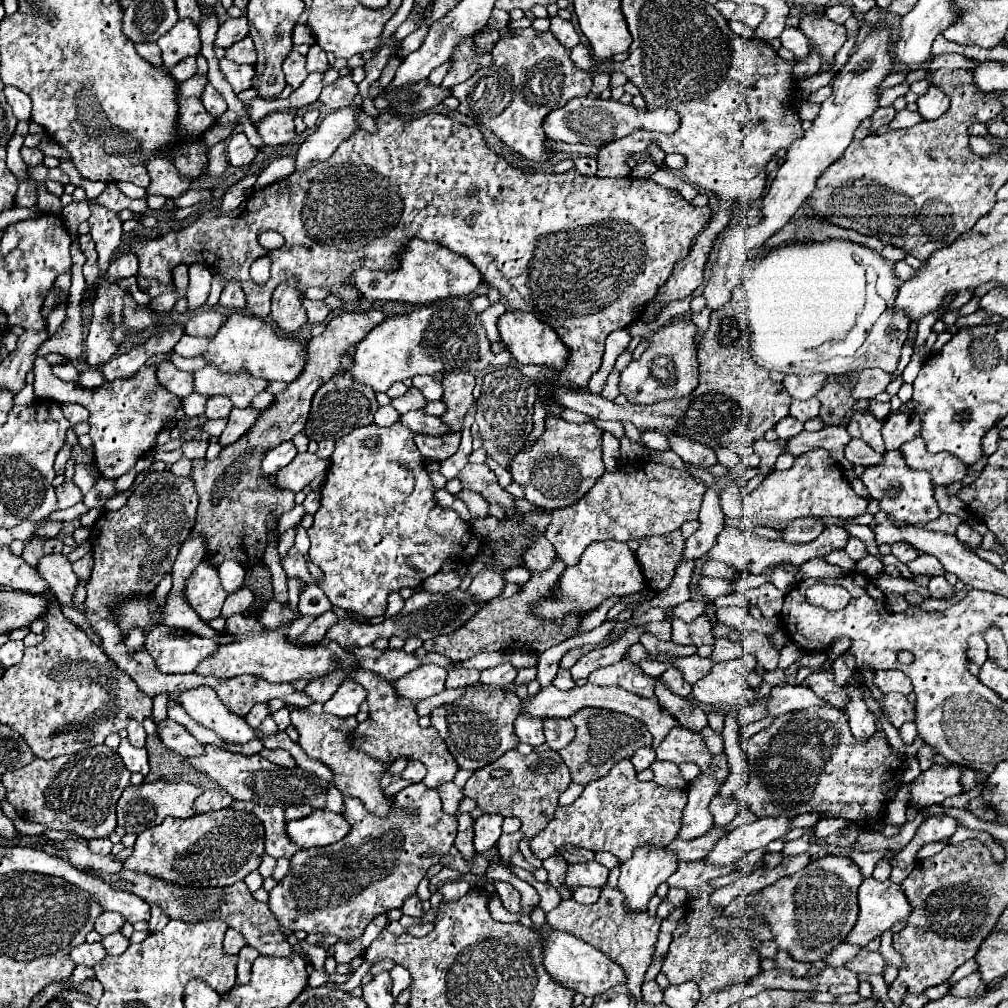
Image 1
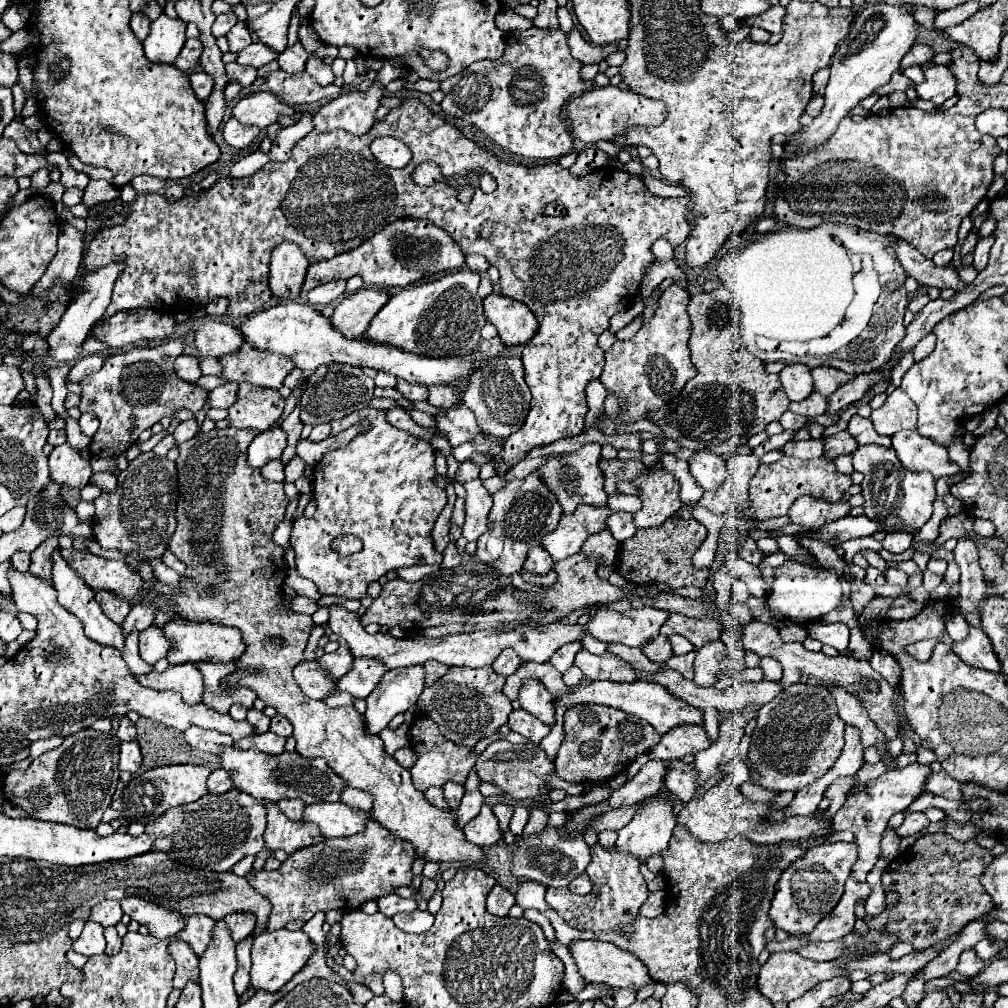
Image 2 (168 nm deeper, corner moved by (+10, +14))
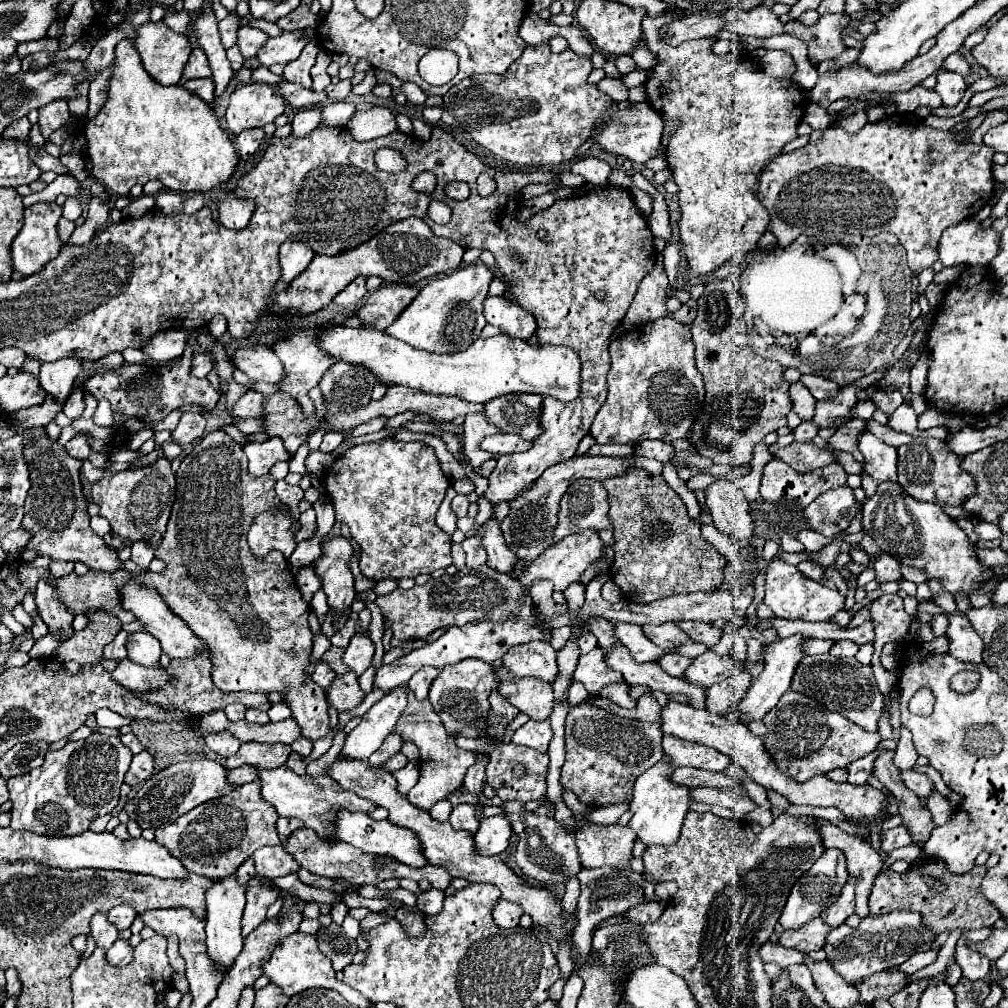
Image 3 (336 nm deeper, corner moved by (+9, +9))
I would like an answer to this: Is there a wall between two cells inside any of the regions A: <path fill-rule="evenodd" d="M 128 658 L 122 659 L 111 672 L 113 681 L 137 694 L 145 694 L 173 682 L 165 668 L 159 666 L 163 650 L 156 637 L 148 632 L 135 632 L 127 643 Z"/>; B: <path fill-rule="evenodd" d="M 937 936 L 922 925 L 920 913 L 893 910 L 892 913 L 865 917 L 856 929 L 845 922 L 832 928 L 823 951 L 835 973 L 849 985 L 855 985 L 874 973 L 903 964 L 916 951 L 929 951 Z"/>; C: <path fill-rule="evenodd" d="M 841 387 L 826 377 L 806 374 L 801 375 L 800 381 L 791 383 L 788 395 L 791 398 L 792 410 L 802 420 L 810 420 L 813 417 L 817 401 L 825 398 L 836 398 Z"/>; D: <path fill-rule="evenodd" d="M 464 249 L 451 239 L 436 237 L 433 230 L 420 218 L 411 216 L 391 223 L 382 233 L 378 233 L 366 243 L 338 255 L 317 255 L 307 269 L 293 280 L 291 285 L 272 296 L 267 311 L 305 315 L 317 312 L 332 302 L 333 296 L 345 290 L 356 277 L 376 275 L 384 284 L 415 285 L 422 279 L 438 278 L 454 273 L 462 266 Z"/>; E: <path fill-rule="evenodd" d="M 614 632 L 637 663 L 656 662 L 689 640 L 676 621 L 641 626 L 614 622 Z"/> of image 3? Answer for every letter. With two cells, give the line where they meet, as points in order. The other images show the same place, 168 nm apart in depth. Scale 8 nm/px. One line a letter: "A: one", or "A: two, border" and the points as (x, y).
A: two, border (127, 658), (143, 666), (158, 666)
B: one
C: two, border (800, 379), (800, 382), (816, 401)
D: one
E: two, border (641, 626), (640, 630), (655, 644), (662, 648), (673, 648)

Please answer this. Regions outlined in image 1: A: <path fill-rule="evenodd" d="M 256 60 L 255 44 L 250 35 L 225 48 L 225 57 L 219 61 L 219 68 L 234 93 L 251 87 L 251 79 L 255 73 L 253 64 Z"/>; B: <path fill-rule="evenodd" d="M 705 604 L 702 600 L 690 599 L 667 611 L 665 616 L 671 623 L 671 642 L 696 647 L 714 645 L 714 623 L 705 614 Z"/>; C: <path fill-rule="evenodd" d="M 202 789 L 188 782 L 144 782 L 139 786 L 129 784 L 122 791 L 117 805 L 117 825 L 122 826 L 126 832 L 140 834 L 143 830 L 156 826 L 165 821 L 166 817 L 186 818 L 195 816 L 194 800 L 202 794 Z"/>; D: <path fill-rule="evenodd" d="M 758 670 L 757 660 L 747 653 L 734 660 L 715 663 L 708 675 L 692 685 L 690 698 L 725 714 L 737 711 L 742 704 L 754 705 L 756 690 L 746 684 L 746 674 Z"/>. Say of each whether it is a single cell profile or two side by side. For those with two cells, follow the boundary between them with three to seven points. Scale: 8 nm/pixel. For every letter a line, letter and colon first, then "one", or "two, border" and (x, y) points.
A: two, border (224, 57), (237, 63), (252, 64)
B: two, border (705, 614), (697, 615), (691, 621), (683, 621), (675, 616), (669, 619)
C: one
D: one

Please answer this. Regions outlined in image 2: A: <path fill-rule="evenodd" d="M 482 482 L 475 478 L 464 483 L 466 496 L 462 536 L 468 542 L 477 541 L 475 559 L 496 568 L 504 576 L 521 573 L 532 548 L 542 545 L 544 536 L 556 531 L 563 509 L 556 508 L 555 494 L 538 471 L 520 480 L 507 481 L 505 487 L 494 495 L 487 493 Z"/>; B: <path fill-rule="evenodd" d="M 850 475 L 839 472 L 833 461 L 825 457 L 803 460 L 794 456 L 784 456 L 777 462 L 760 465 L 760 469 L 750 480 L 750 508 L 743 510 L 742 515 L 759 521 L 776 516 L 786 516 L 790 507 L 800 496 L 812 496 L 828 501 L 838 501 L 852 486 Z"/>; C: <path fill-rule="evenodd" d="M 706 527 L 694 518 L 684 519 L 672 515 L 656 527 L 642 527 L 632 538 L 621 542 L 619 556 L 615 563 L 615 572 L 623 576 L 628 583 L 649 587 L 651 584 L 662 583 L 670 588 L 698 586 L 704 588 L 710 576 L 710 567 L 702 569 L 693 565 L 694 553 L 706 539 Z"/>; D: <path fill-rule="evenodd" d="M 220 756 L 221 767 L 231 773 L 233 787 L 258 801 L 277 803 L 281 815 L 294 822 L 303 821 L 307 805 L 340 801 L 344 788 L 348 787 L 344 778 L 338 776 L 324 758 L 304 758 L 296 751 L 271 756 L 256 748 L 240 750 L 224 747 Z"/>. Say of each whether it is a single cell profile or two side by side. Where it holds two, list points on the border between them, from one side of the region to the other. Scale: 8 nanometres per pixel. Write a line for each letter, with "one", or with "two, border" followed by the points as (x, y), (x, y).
A: two, border (492, 495), (492, 505), (487, 515), (488, 524), (486, 530), (477, 541)
B: one
C: one
D: two, border (277, 803), (285, 798), (298, 798), (307, 804)

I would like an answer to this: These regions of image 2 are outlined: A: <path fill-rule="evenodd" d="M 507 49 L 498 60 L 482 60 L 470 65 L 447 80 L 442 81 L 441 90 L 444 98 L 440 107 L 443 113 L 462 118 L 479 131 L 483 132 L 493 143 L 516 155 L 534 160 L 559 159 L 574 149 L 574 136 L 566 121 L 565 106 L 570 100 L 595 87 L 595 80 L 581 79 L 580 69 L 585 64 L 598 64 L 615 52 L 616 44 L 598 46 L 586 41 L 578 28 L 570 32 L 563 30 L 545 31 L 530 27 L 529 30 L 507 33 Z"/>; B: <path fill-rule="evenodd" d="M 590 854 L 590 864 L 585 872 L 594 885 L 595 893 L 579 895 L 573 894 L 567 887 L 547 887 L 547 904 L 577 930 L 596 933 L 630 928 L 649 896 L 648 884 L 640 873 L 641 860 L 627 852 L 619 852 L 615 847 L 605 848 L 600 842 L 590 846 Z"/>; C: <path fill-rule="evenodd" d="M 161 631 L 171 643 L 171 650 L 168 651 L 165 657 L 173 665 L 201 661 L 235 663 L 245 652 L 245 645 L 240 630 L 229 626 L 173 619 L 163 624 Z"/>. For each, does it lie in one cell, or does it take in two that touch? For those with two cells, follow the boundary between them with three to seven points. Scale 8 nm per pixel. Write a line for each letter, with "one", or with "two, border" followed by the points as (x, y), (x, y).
A: two, border (567, 33), (566, 43), (570, 53), (583, 64)
B: one
C: one

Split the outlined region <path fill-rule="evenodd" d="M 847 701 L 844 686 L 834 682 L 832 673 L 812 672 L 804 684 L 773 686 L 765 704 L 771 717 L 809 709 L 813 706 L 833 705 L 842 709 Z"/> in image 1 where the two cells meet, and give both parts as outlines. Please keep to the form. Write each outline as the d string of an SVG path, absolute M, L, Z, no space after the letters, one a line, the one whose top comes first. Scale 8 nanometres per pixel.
M812 672L804 680L803 685L808 686L816 695L827 700L829 705L835 706L836 709L842 709L845 706L845 701L847 701L846 690L844 686L839 686L834 682L832 673Z
M790 684L773 686L765 704L771 717L780 717L786 713L809 709L813 706L829 705L824 698L816 695L808 686Z

